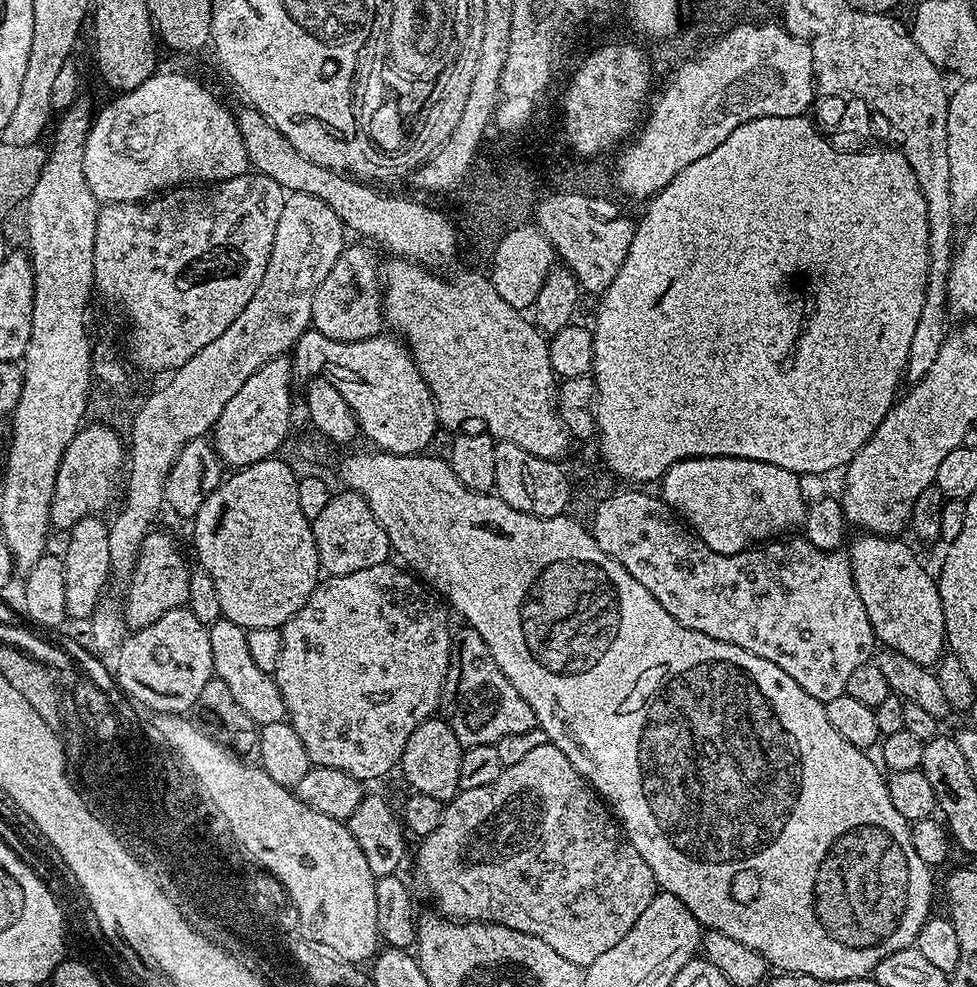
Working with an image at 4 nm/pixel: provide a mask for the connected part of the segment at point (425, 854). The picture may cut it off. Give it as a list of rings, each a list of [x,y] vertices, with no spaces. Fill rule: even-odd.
[[[549,743],[530,750],[530,754],[514,762],[514,766],[504,767],[498,778],[490,782],[490,786],[466,788],[457,792],[454,799],[445,803],[442,822],[438,822],[434,834],[423,837],[419,844],[416,868],[420,871],[429,894],[436,899],[437,906],[441,908],[437,909],[445,917],[454,920],[479,920],[481,924],[501,924],[510,926],[510,930],[522,930],[522,934],[534,934],[534,938],[542,938],[546,946],[551,946],[557,954],[562,954],[562,958],[566,958],[566,962],[574,962],[581,970],[592,964],[594,958],[606,954],[606,950],[612,949],[617,942],[622,942],[622,938],[626,938],[626,930],[630,930],[630,926],[638,922],[638,917],[646,910],[646,906],[650,906],[658,891],[654,870],[650,870],[642,854],[634,850],[608,805],[597,796],[592,785],[570,762],[570,758],[566,758],[566,754],[558,750],[558,746]]]

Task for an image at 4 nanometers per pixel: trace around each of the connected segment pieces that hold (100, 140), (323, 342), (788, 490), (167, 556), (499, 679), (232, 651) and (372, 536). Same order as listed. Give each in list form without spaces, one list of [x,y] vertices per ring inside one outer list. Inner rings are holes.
[[[157,71],[142,86],[138,86],[129,92],[121,92],[104,109],[95,113],[92,128],[88,131],[86,154],[84,155],[84,169],[86,170],[86,182],[90,182],[90,190],[98,202],[104,204],[117,204],[118,202],[143,202],[157,194],[163,193],[169,188],[188,186],[193,182],[215,182],[229,180],[238,174],[249,171],[250,165],[246,154],[246,142],[242,140],[242,134],[236,121],[236,112],[228,109],[210,89],[204,84],[199,84],[192,76],[183,76],[180,72]]]
[[[310,326],[291,349],[290,359],[297,377],[323,377],[334,385],[356,416],[362,436],[373,440],[379,451],[414,456],[423,453],[438,433],[436,399],[413,362],[411,352],[395,335],[338,342]]]
[[[711,456],[710,458],[690,458],[682,462],[674,462],[674,466],[670,466],[670,470],[666,470],[666,474],[660,477],[658,481],[658,495],[683,523],[695,532],[696,537],[702,542],[706,542],[706,546],[710,546],[710,550],[714,550],[718,554],[738,554],[745,548],[759,546],[765,542],[771,541],[773,538],[783,537],[791,528],[799,529],[804,523],[804,514],[806,506],[802,502],[802,493],[798,491],[798,475],[790,470],[782,470],[782,466],[770,466],[766,462],[758,462],[757,460],[743,460],[742,458],[734,458],[733,456]]]
[[[153,530],[145,536],[136,564],[127,577],[128,589],[122,599],[124,622],[129,629],[150,626],[168,610],[185,607],[190,598],[190,564],[184,561],[182,553],[176,549],[176,540],[168,532]]]
[[[467,626],[460,627],[455,629],[452,638],[452,659],[448,661],[448,677],[444,680],[442,697],[442,712],[454,730],[454,738],[458,738],[465,748],[473,748],[479,744],[496,744],[510,734],[526,734],[526,730],[537,727],[534,710],[530,710],[522,694],[514,690],[510,678],[502,674],[498,662],[494,662],[494,654],[490,654],[486,642],[482,642],[482,634]]]
[[[221,618],[211,624],[208,633],[215,679],[226,682],[226,686],[230,686],[230,694],[234,694],[234,702],[238,702],[238,706],[242,706],[245,714],[249,718],[254,718],[258,726],[270,722],[285,722],[288,711],[286,702],[282,698],[282,690],[278,690],[275,679],[269,673],[258,670],[254,658],[250,658],[250,646],[246,646],[248,637],[246,629]]]
[[[351,490],[343,491],[333,494],[322,514],[311,521],[320,566],[328,576],[354,574],[354,570],[366,570],[366,566],[387,564],[390,560],[388,535],[372,516],[366,498]]]

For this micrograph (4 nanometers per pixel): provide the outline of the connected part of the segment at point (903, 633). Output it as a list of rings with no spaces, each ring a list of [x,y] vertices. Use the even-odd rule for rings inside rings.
[[[857,535],[852,549],[846,555],[852,563],[854,586],[858,590],[858,598],[862,598],[862,606],[866,606],[866,614],[870,618],[870,626],[874,630],[877,641],[884,648],[893,648],[898,654],[904,654],[911,661],[925,666],[932,666],[946,652],[944,635],[944,615],[942,614],[942,598],[939,583],[920,565],[920,560],[900,541],[900,538]]]

